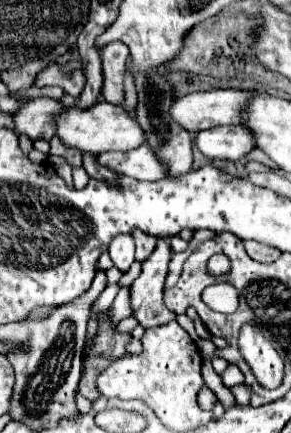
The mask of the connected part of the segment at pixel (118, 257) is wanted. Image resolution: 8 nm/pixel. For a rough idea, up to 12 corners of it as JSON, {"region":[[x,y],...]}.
{"region":[[130,233],[112,237],[108,253],[114,265],[128,271],[134,261]]}

